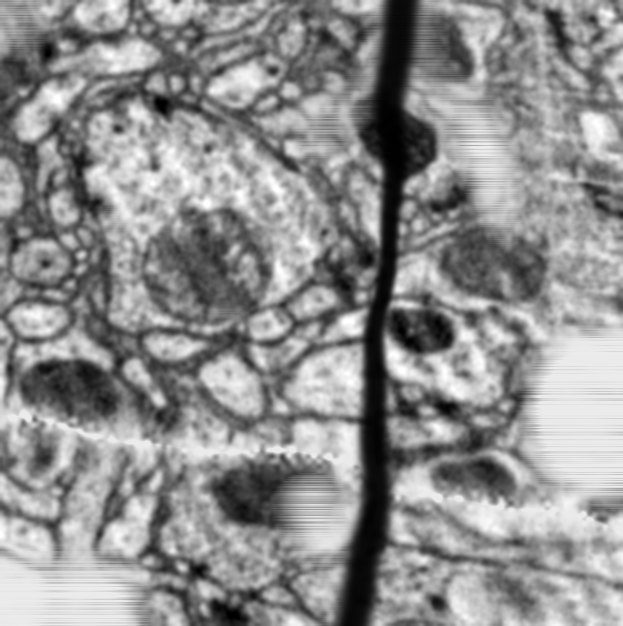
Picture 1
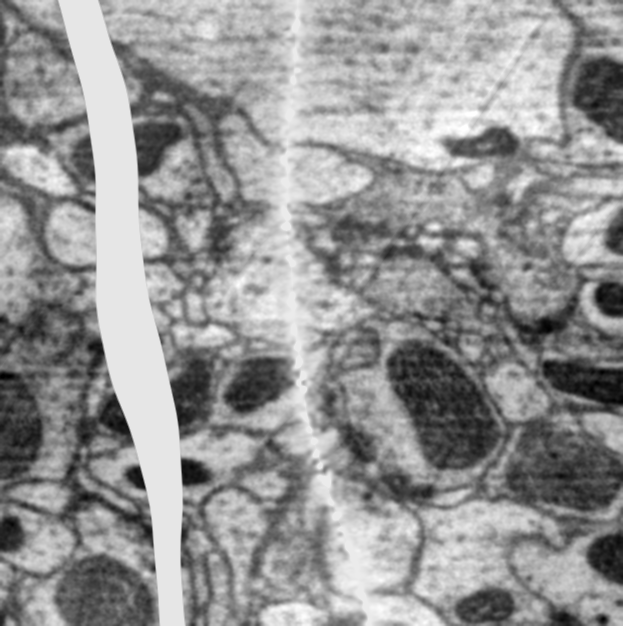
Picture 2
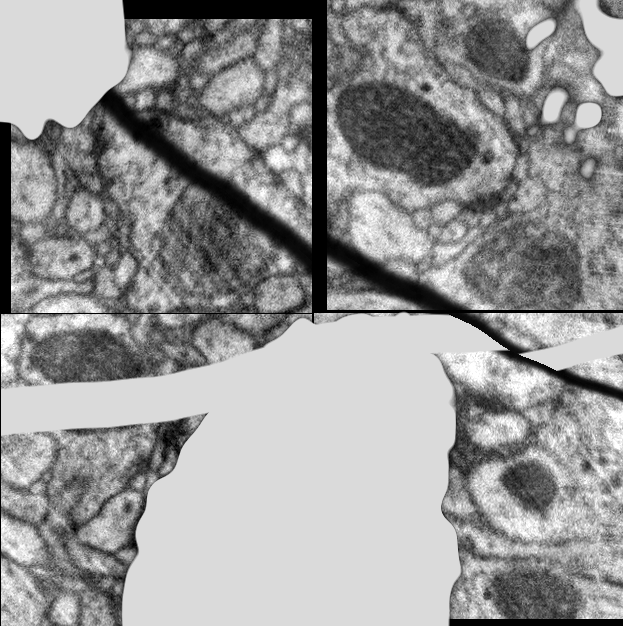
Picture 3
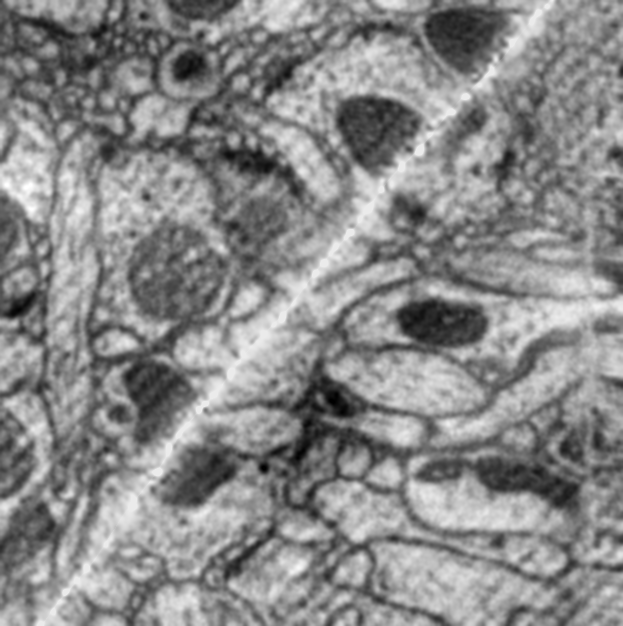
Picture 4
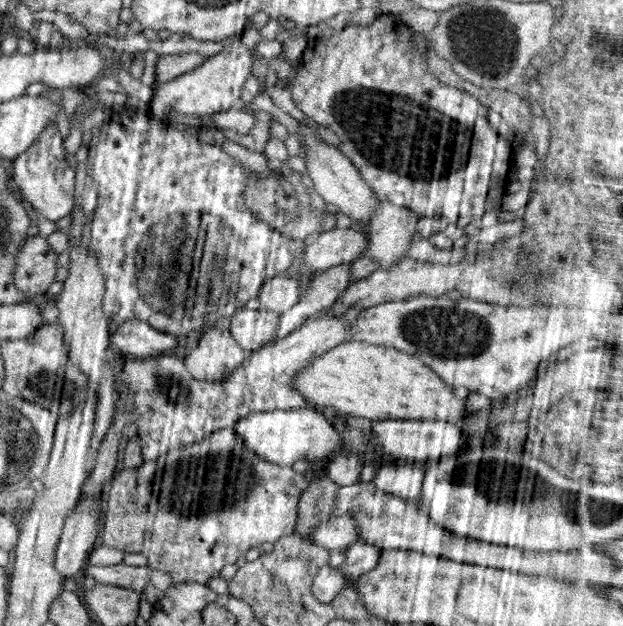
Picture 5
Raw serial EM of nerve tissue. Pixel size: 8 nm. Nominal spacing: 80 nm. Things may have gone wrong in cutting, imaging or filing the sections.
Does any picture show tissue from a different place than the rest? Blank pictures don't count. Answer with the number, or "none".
2

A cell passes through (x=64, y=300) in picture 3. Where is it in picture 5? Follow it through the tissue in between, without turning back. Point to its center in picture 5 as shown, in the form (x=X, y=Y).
(x=3, y=322)

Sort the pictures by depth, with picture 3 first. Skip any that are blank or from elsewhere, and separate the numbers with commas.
3, 1, 5, 4

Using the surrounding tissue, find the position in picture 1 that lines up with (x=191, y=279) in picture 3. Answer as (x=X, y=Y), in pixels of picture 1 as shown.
(x=184, y=304)

